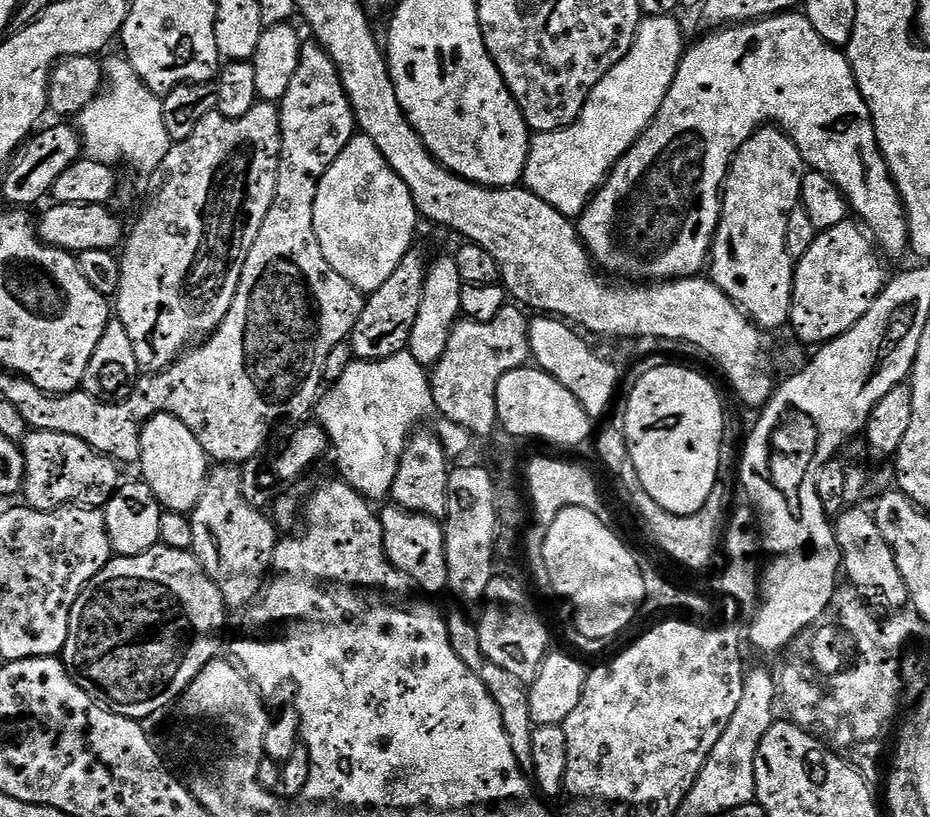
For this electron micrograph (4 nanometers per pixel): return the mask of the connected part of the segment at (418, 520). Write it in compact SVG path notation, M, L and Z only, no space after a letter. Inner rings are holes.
M395 506L380 508L378 515L382 526L384 549L388 561L409 581L413 580L429 597L436 596L448 588L448 563L446 562L446 542L441 521L423 516L417 512L407 512Z

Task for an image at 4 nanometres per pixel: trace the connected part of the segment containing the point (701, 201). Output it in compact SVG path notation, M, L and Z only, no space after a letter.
M789 10L778 16L770 16L767 20L754 20L750 24L721 27L719 30L713 31L716 32L713 36L698 41L693 48L691 45L681 56L674 82L670 86L658 114L652 119L652 124L641 134L634 147L613 166L612 173L601 184L600 189L596 191L595 196L579 217L580 239L583 240L585 248L588 249L588 255L592 257L592 263L596 265L597 269L603 270L605 273L613 272L616 275L613 277L624 282L667 282L695 277L699 273L696 271L703 264L705 267L709 263L712 254L712 243L720 225L722 189L724 181L728 179L728 168L732 164L732 158L756 131L767 124L781 128L788 134L788 137L800 147L805 165L811 171L820 172L834 181L840 193L847 200L849 209L858 217L859 223L871 233L885 257L900 256L904 251L906 253L909 251L908 211L904 209L904 200L900 197L900 192L896 189L896 183L892 181L892 175L886 166L884 156L880 153L880 147L874 134L872 115L858 90L858 82L852 73L852 62L837 45L827 44L817 34L814 26L808 21L807 15L795 16L796 14L795 11Z

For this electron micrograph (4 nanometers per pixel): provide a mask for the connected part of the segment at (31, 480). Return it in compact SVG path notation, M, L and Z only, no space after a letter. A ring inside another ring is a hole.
M29 431L22 441L22 451L26 466L22 500L39 512L65 506L103 506L122 483L115 460L94 451L82 438L70 438L70 434Z

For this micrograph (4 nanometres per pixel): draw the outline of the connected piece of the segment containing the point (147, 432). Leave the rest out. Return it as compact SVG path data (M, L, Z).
M161 414L144 423L140 430L139 468L144 475L141 476L143 483L150 486L161 509L188 514L202 498L208 481L210 461L198 438L190 434L190 430L181 420Z

